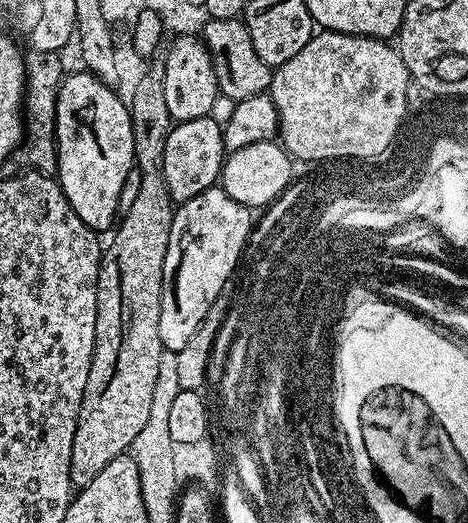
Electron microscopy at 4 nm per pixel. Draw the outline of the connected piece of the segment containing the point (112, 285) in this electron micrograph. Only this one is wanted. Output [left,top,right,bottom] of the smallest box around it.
[70,60,176,490]

